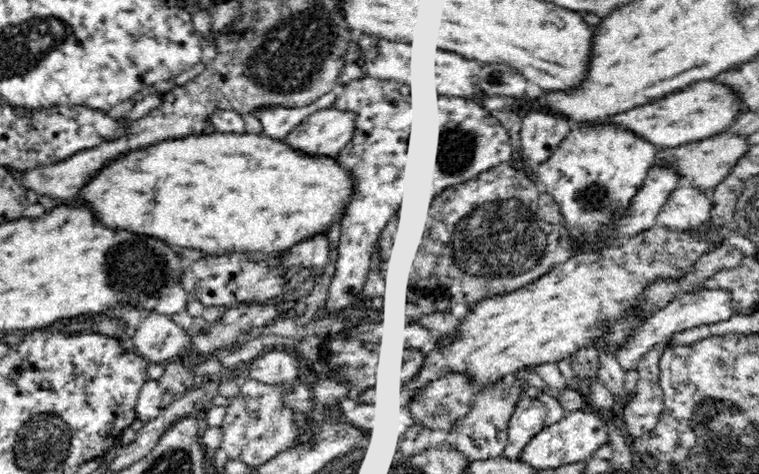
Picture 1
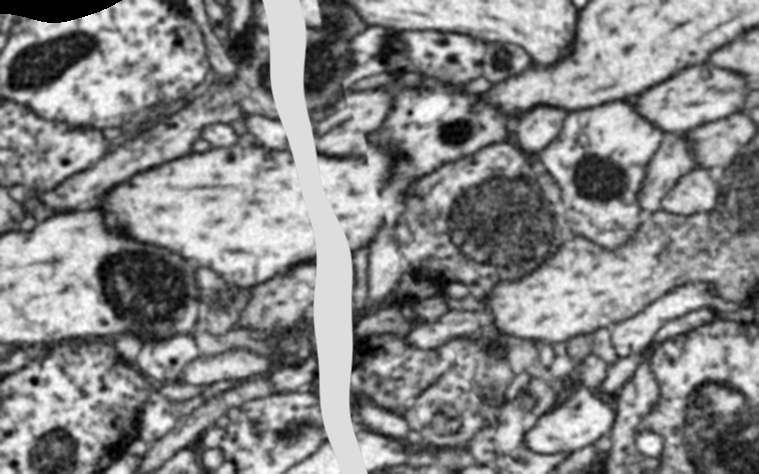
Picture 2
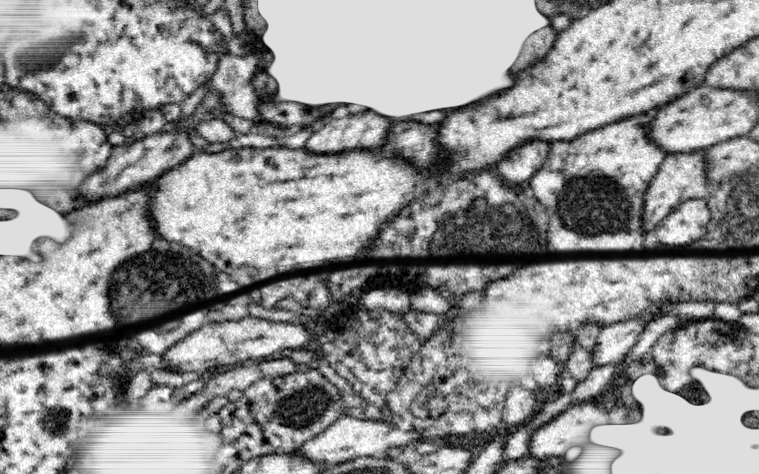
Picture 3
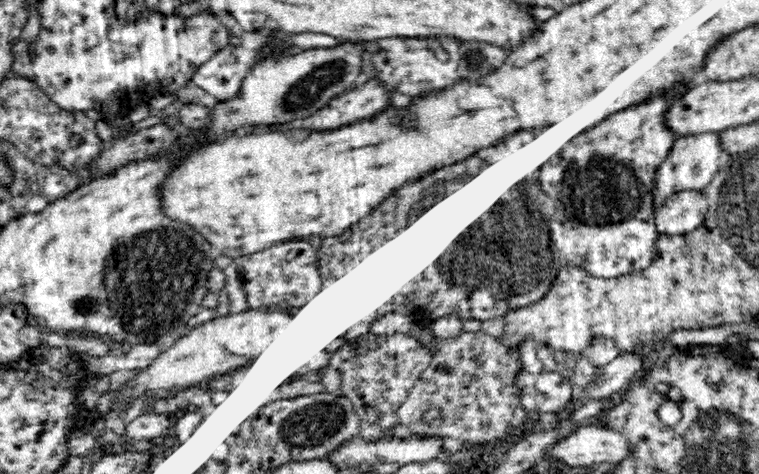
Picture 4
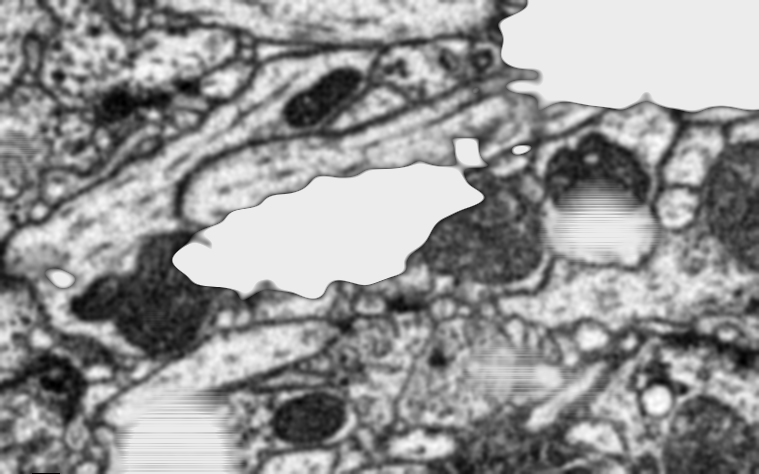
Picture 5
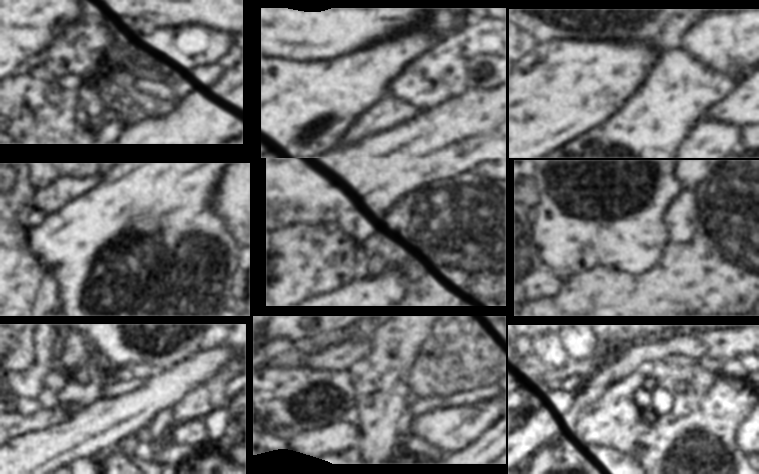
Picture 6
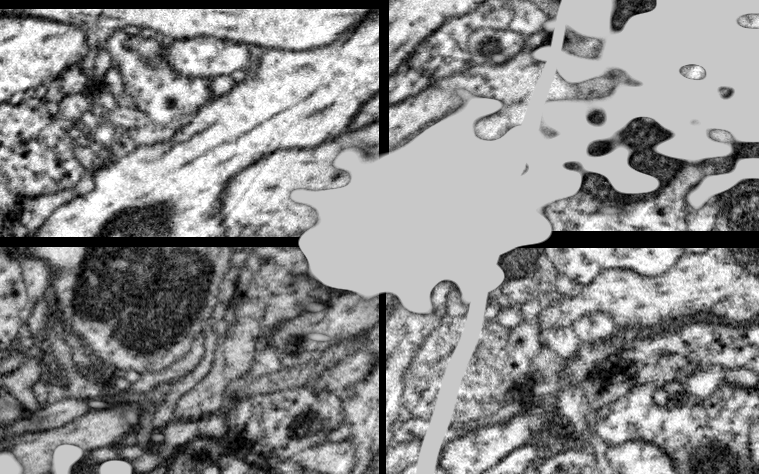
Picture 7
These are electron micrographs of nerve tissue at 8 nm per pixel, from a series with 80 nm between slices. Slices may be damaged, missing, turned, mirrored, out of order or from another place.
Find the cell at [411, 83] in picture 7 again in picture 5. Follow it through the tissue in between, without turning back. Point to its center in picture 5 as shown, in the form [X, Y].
[379, 101]

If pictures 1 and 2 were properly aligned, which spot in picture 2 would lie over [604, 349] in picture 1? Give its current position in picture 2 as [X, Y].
[605, 333]

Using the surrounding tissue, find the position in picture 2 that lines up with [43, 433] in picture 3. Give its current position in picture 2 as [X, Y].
[44, 460]

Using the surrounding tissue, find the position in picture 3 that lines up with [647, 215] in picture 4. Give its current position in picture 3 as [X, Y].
[644, 226]

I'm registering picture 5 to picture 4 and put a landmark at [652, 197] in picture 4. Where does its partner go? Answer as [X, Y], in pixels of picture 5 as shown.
[648, 192]

